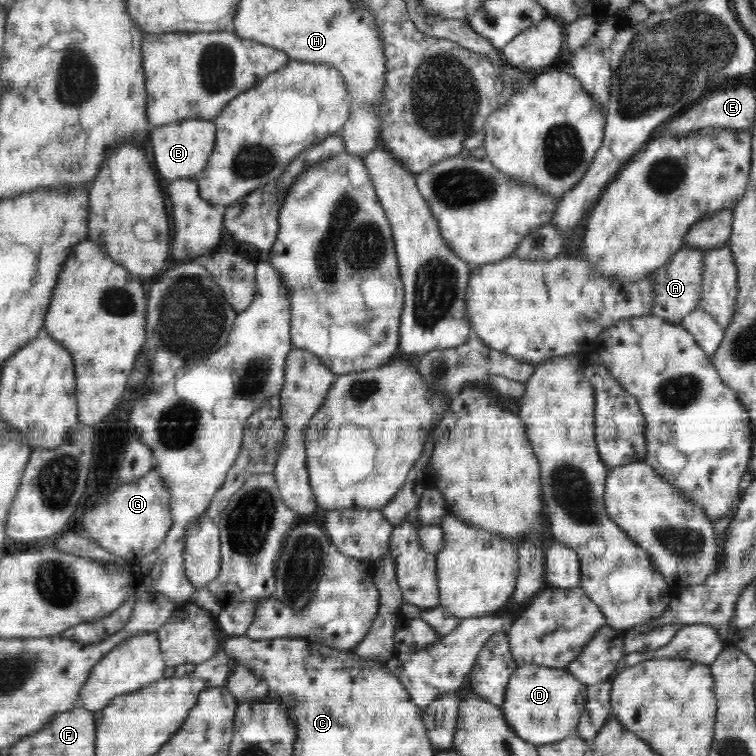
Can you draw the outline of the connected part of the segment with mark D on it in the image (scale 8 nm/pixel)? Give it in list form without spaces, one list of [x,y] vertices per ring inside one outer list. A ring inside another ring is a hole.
[[[523,664],[512,673],[500,708],[519,738],[537,747],[553,744],[576,735],[586,709],[586,687],[566,668]]]

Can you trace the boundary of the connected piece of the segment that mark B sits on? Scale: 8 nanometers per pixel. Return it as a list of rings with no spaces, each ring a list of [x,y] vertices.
[[[182,119],[164,126],[155,127],[150,134],[154,164],[159,176],[173,181],[179,178],[194,178],[206,168],[216,144],[215,121],[206,119]]]

